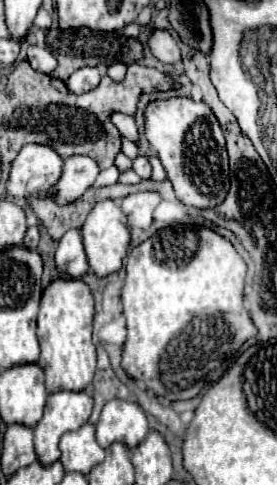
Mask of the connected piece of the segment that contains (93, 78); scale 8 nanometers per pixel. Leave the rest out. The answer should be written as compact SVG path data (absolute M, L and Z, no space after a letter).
M79 68L79 70L75 70L75 72L69 76L69 80L67 80L65 84L67 84L67 88L69 88L71 92L83 94L83 92L89 92L89 90L97 88L99 80L101 80L99 68Z

